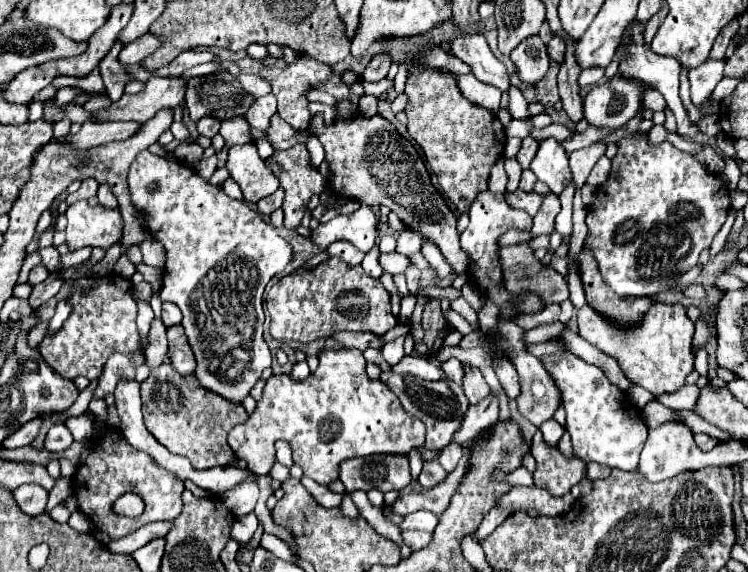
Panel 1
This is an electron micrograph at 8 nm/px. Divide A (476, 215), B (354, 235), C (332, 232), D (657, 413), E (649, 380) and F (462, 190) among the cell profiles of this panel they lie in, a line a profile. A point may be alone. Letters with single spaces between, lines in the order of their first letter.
A
B C
D
E
F

